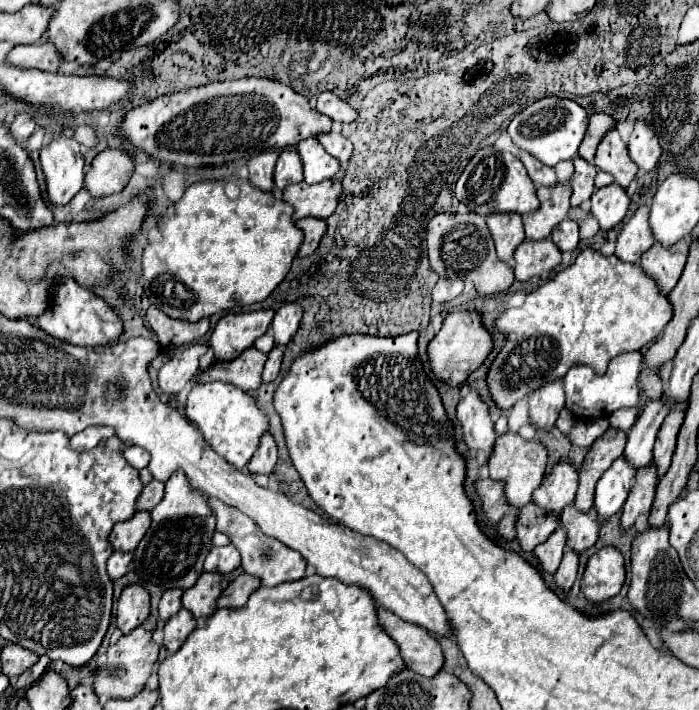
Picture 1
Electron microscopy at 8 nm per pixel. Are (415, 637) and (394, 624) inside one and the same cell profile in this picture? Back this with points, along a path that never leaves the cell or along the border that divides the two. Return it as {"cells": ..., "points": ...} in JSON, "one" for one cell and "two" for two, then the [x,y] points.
{"cells":"one","points":[[405,629]]}

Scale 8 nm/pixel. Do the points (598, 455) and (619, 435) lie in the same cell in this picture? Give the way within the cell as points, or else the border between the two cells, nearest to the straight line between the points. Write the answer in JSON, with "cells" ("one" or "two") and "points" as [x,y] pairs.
{"cells":"one","points":[[608,444]]}

